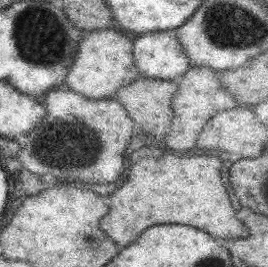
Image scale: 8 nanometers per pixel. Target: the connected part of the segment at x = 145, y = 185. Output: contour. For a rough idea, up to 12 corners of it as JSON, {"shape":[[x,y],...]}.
{"shape":[[143,146],[100,230],[128,246],[154,224],[248,236],[213,156]]}

